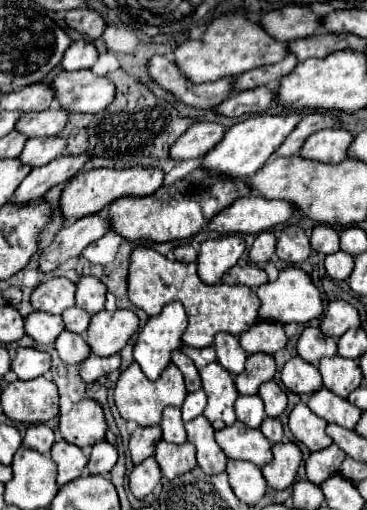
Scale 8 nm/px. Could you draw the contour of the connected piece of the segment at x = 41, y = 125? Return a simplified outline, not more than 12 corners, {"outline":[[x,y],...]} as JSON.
{"outline":[[63,109],[31,111],[17,123],[27,137],[63,131],[71,113]]}

